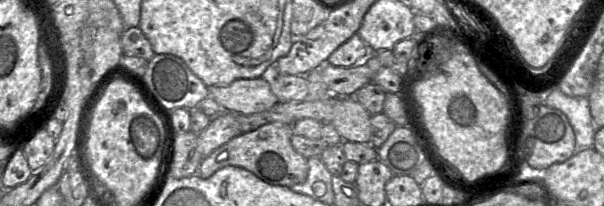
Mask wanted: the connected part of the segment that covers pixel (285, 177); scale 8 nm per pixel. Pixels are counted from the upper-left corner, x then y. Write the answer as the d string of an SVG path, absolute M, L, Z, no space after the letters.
M267 123L250 132L241 133L203 157L197 175L209 178L218 169L237 166L252 172L262 181L271 185L291 187L303 183L308 175L307 158L298 153L291 144L293 127L290 124Z

